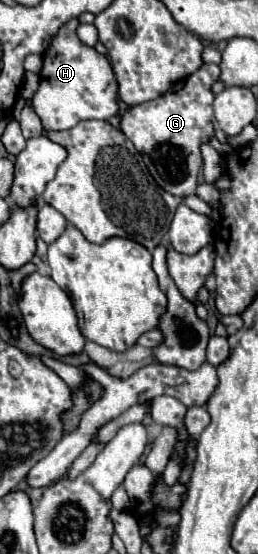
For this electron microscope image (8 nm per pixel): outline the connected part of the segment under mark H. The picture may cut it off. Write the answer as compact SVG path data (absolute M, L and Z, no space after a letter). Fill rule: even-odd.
M73 19L53 39L49 51L43 55L41 85L33 95L33 109L37 111L45 131L61 131L75 127L83 119L109 119L119 113L117 81L111 63L93 47L79 41L75 35L79 21Z

